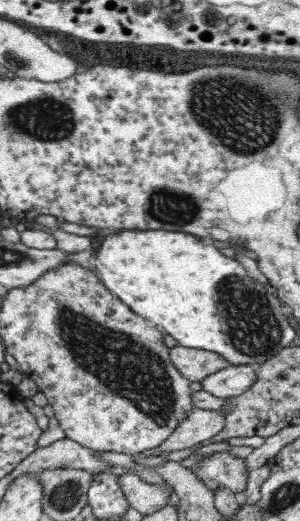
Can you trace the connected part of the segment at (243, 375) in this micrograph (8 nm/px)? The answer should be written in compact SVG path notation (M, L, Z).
M248 364L229 365L223 370L210 374L201 381L204 391L220 399L235 398L247 392L258 380L257 366Z

